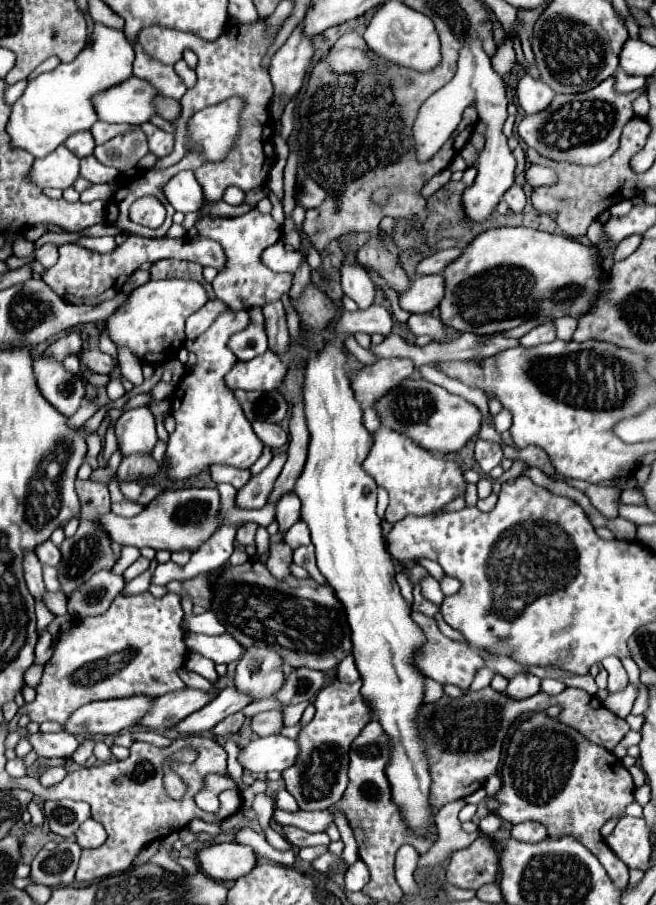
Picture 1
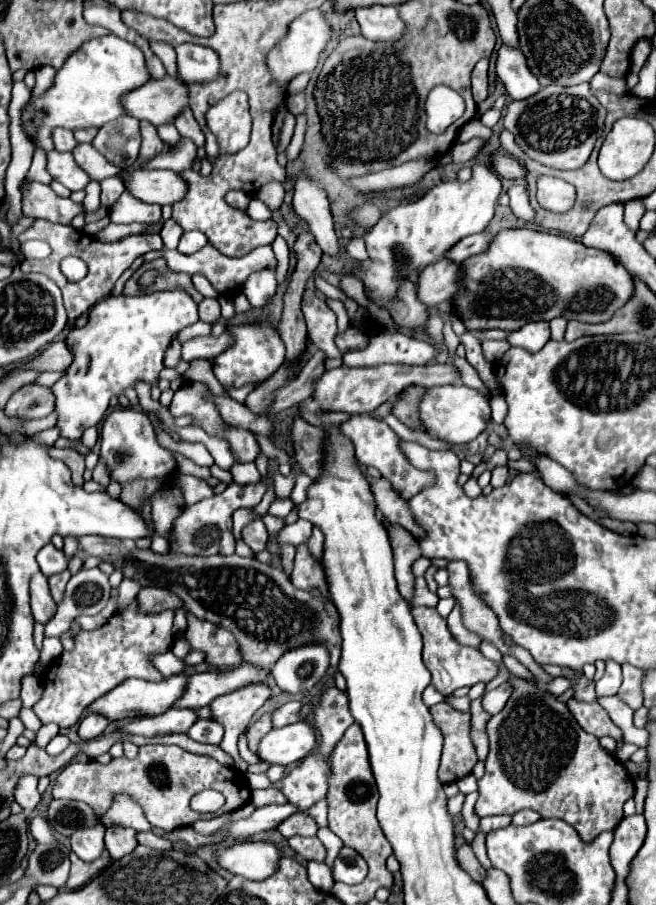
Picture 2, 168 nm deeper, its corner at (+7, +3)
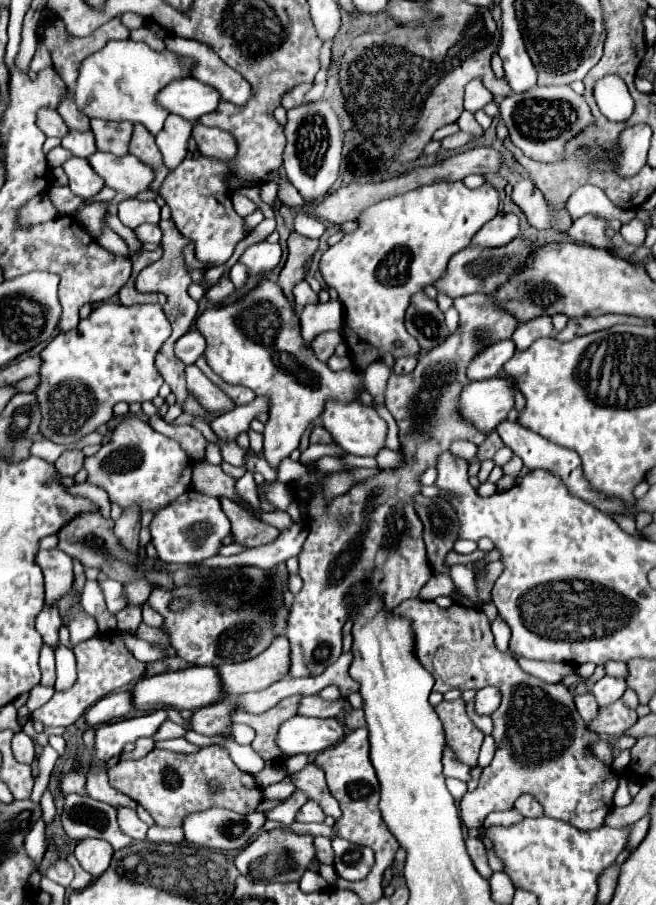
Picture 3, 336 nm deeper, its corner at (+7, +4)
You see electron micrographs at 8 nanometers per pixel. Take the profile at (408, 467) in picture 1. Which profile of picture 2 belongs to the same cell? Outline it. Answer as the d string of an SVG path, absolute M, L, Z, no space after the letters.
M350 415L350 419L340 425L340 433L346 439L352 441L356 461L360 465L364 465L364 467L376 467L376 469L380 469L382 477L388 479L392 483L394 491L398 491L404 499L414 497L424 487L428 487L428 485L434 483L434 475L432 473L420 471L420 469L416 469L416 467L410 465L410 461L398 449L398 437L396 437L396 433L384 421L374 419L370 415Z

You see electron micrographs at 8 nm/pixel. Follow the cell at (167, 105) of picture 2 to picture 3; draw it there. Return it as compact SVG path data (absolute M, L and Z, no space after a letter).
M180 78L170 82L168 86L164 86L160 90L160 94L156 96L156 102L166 108L170 114L182 116L184 120L198 120L200 116L212 112L216 108L220 100L220 94L194 80L194 78Z

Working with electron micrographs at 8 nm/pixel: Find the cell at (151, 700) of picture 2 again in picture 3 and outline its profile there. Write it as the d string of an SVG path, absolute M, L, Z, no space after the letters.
M192 666L192 668L184 668L184 670L176 670L176 672L164 672L164 674L156 674L150 678L142 678L134 684L132 688L132 704L134 708L142 710L142 712L152 712L152 710L160 710L160 708L178 708L180 710L196 710L208 704L214 704L218 700L222 700L224 694L220 694L220 680L216 676L216 668L208 668L208 666Z

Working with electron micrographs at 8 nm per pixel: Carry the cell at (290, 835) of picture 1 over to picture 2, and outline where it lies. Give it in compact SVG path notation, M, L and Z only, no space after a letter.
M300 811L300 813L294 813L292 817L284 819L280 825L278 825L278 831L290 839L294 835L302 835L302 837L312 837L316 835L318 831L318 825L316 821L312 821L312 817L308 817L308 813Z

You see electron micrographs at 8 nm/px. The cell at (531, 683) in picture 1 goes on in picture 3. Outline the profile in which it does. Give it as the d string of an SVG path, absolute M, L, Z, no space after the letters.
M494 686L482 688L476 694L476 712L482 716L490 716L500 706L500 692Z

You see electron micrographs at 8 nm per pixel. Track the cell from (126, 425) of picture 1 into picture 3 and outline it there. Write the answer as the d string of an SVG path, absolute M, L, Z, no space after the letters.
M128 414L114 430L110 440L84 462L88 470L88 482L102 486L110 500L128 508L138 504L144 510L160 510L174 502L188 490L192 478L192 464L180 444L172 438L156 432L148 422L134 414Z

